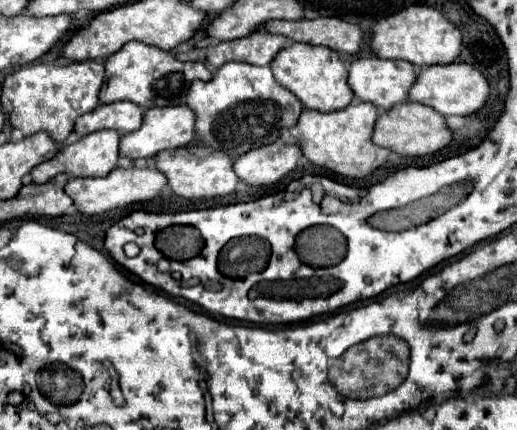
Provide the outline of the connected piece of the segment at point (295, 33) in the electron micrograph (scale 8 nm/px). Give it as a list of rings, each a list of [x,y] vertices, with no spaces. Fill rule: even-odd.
[[[315,18],[315,20],[269,20],[265,30],[283,34],[293,42],[323,44],[341,54],[357,54],[363,46],[363,30],[341,18]]]

